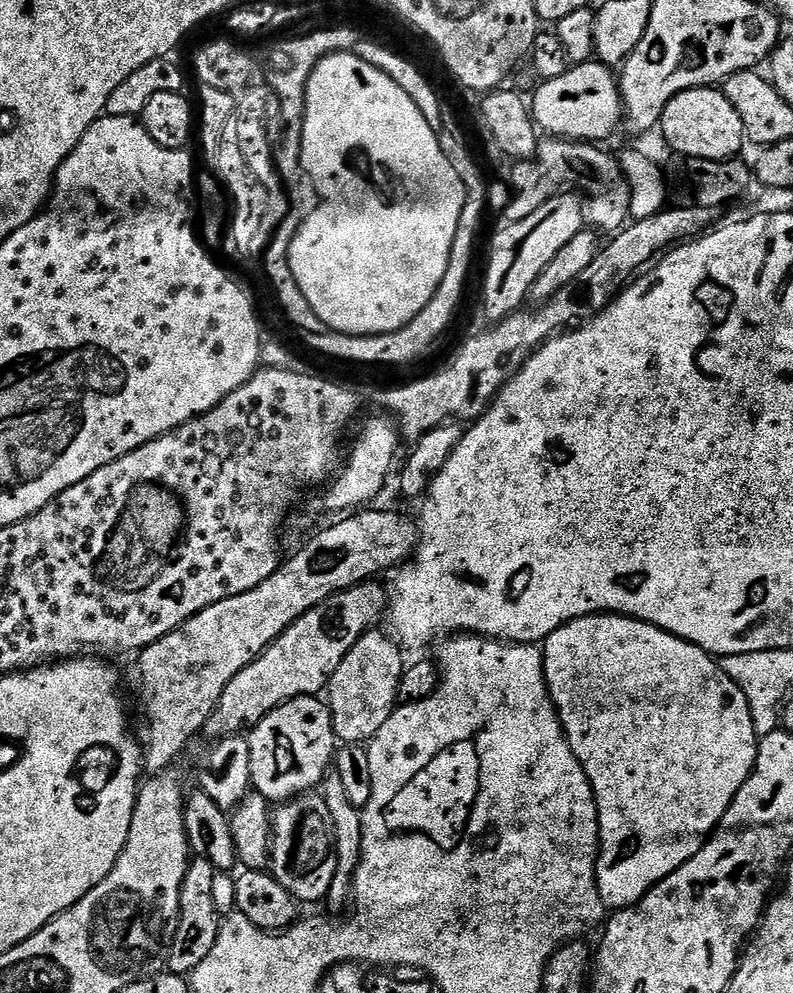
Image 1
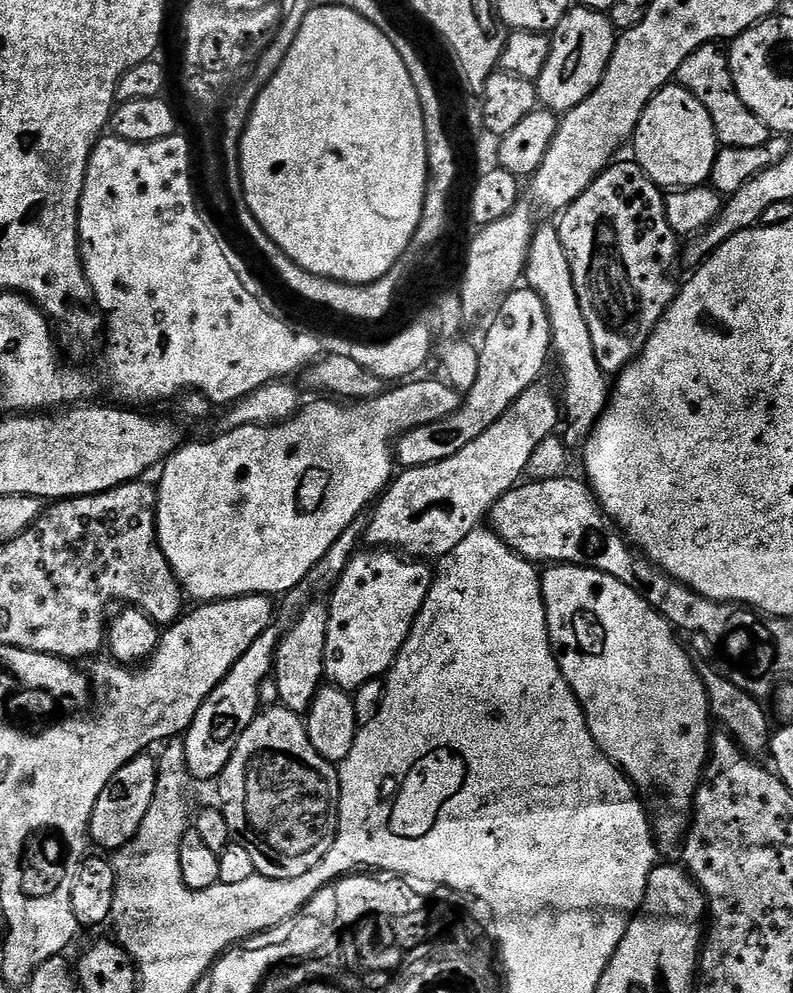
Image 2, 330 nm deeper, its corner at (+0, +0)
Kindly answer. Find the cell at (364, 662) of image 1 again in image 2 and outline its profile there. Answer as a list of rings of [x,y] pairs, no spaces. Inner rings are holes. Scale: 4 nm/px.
[[[396,550],[357,551],[344,568],[340,581],[331,589],[328,604],[328,633],[324,674],[329,685],[345,690],[355,690],[371,680],[379,680],[392,667],[396,655],[404,651],[404,643],[410,634],[420,607],[426,602],[426,594],[434,579],[433,569],[427,568],[420,558],[405,558]]]

